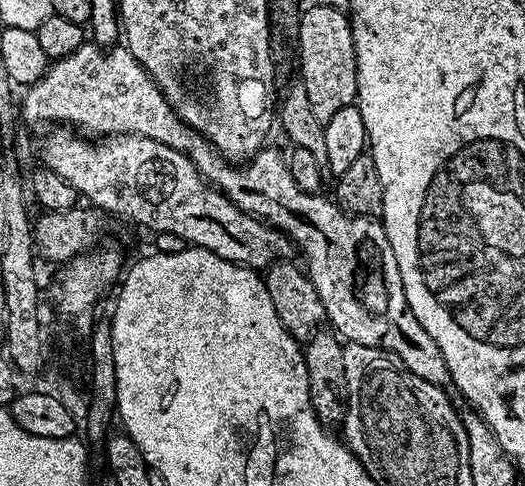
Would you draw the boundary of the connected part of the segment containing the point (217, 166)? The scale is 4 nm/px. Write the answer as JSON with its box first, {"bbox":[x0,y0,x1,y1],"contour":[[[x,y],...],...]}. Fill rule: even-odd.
{"bbox":[20,44,450,387],"contour":[[[83,44],[80,48],[76,48],[76,52],[72,52],[72,56],[64,56],[63,58],[57,59],[57,61],[47,69],[46,74],[42,79],[40,79],[39,82],[33,82],[23,94],[26,95],[24,95],[23,98],[21,95],[20,98],[20,114],[25,121],[27,118],[30,122],[54,122],[50,124],[65,124],[70,128],[79,126],[79,128],[82,129],[79,131],[85,132],[90,136],[139,134],[148,140],[156,140],[160,144],[168,144],[168,148],[176,148],[193,166],[197,168],[199,174],[201,174],[210,185],[215,186],[215,188],[224,196],[228,196],[228,200],[232,204],[236,204],[241,210],[251,214],[253,218],[261,218],[262,221],[267,222],[268,225],[273,226],[275,230],[279,230],[281,234],[285,234],[286,237],[290,239],[291,243],[296,247],[297,253],[298,250],[302,253],[303,259],[301,258],[301,261],[304,263],[306,274],[309,276],[311,284],[316,288],[316,292],[324,304],[326,322],[329,323],[329,325],[333,327],[333,329],[337,331],[346,342],[364,344],[368,348],[380,348],[381,350],[386,350],[390,354],[395,354],[395,356],[402,361],[413,374],[420,376],[424,380],[428,380],[437,386],[445,387],[447,383],[450,382],[450,373],[444,364],[444,356],[440,352],[440,348],[436,348],[436,342],[432,340],[432,336],[428,336],[428,332],[424,332],[420,320],[416,320],[416,316],[412,312],[412,308],[404,296],[404,284],[400,280],[400,268],[396,264],[396,252],[392,252],[392,244],[386,235],[386,227],[382,225],[381,221],[374,216],[347,214],[346,211],[338,205],[337,201],[331,200],[329,197],[327,197],[328,199],[322,198],[323,195],[321,193],[309,194],[308,192],[304,192],[304,188],[299,188],[299,186],[296,185],[296,180],[292,180],[292,172],[290,171],[290,164],[287,155],[285,153],[281,154],[278,150],[263,148],[248,162],[241,164],[227,162],[226,159],[214,149],[214,145],[210,143],[207,138],[203,138],[202,135],[196,133],[195,130],[191,130],[186,123],[179,120],[178,113],[170,107],[168,100],[160,92],[160,88],[148,76],[146,69],[144,69],[136,60],[136,56],[132,56],[132,52],[126,49],[125,45],[118,44],[113,48],[103,48],[97,44]]]}

